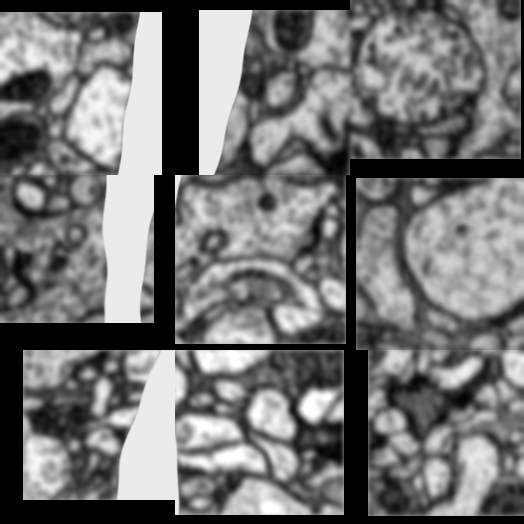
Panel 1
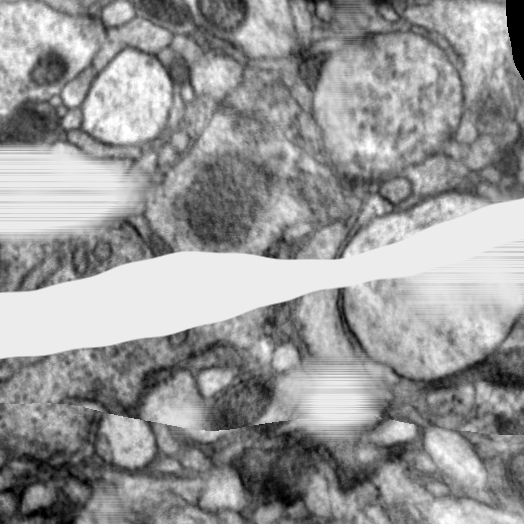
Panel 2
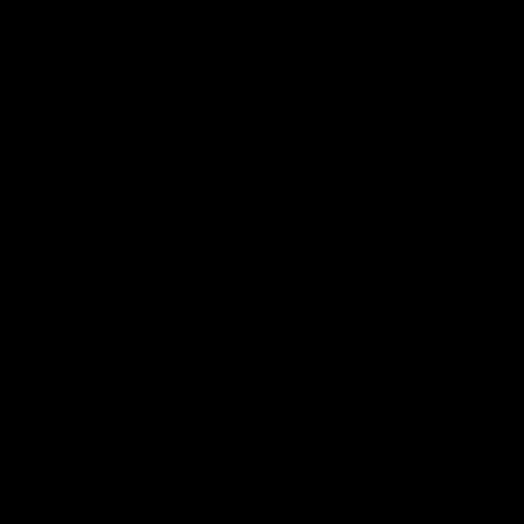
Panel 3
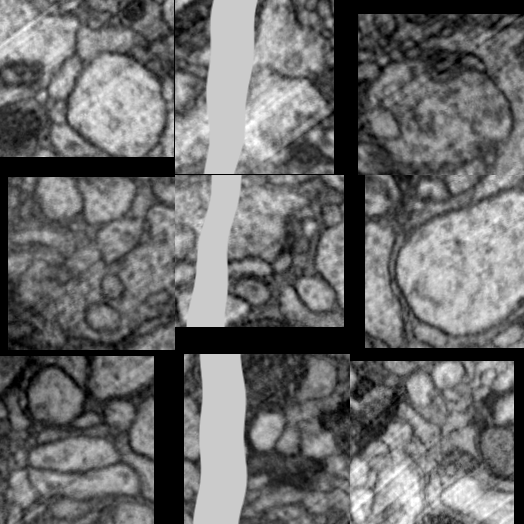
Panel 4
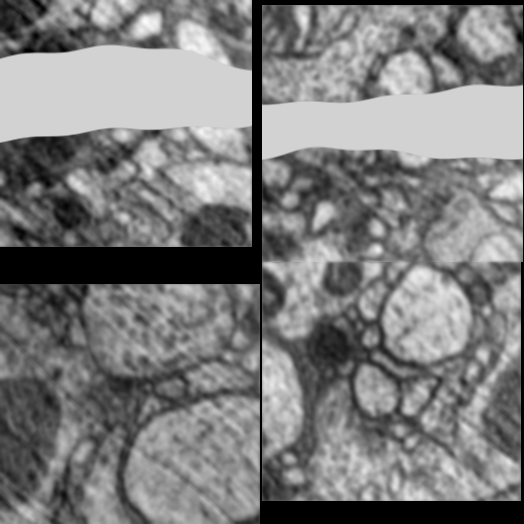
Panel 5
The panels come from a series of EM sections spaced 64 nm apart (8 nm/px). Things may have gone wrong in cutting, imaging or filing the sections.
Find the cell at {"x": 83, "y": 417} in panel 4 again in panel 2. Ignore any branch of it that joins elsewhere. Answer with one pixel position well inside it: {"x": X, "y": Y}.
{"x": 170, "y": 466}

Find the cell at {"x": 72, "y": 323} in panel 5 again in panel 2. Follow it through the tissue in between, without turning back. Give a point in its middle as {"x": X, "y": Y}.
{"x": 309, "y": 129}

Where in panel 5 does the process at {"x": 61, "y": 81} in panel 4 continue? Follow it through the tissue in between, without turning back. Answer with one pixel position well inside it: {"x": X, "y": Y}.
{"x": 370, "y": 308}

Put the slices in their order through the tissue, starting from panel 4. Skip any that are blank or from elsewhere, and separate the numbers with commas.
4, 1, 2, 5

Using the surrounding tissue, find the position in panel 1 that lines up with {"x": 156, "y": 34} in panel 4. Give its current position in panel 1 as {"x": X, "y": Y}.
{"x": 251, "y": 49}

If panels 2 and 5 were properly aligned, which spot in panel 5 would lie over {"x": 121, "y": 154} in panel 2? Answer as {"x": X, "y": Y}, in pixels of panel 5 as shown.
{"x": 426, "y": 374}

